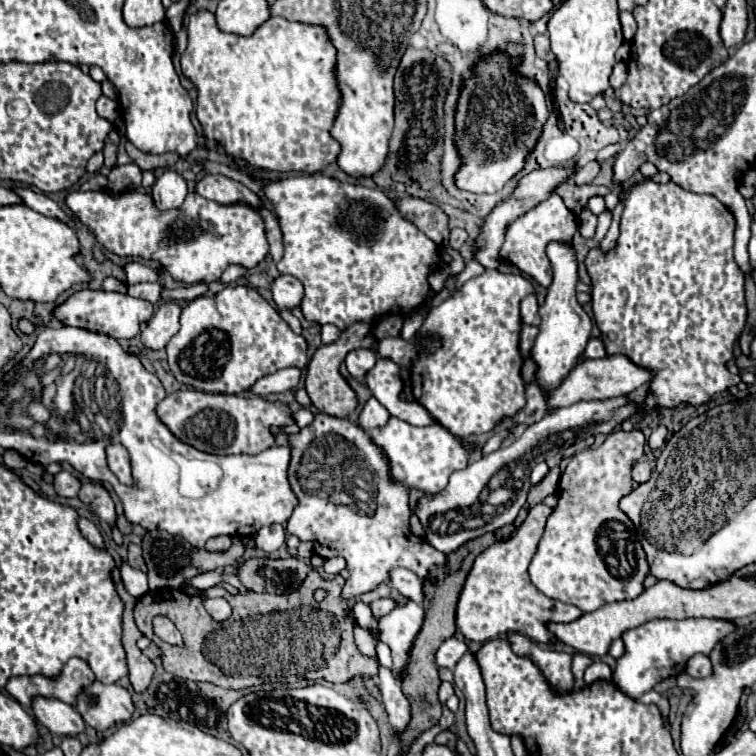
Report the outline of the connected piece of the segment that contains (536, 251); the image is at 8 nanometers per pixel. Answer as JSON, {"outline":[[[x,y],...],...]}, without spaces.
{"outline":[[[552,195],[548,201],[542,201],[540,205],[530,209],[526,215],[518,217],[508,227],[506,241],[502,245],[500,255],[502,255],[504,261],[510,261],[512,265],[516,265],[522,273],[536,279],[542,287],[550,287],[550,283],[552,283],[552,267],[550,267],[550,261],[546,257],[546,245],[550,241],[554,241],[554,239],[564,241],[564,245],[572,245],[576,229],[578,229],[576,215],[564,205],[560,195]]]}

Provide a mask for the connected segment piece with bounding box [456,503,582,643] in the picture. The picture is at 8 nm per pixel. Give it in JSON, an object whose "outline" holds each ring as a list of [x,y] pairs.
{"outline":[[[544,503],[532,507],[526,521],[510,539],[496,541],[476,557],[474,567],[464,583],[456,611],[456,625],[466,639],[480,643],[480,633],[518,631],[534,639],[536,643],[552,643],[556,641],[556,637],[548,631],[548,623],[572,623],[582,615],[578,607],[566,605],[540,593],[528,577],[528,563],[536,553],[550,513],[552,509]]]}

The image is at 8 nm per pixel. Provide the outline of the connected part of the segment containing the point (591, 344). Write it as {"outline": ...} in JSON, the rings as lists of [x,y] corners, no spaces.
{"outline":[[[594,337],[588,341],[588,347],[584,351],[584,357],[588,359],[596,359],[596,357],[604,357],[606,355],[606,349],[604,349],[604,341],[602,337]]]}

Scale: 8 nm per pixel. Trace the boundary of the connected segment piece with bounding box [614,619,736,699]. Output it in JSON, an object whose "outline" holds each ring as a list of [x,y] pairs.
{"outline":[[[686,619],[686,621],[648,621],[636,629],[624,633],[626,655],[618,659],[614,671],[614,683],[632,699],[650,691],[658,681],[684,673],[686,661],[696,655],[710,655],[716,641],[734,631],[736,625],[718,619]]]}

